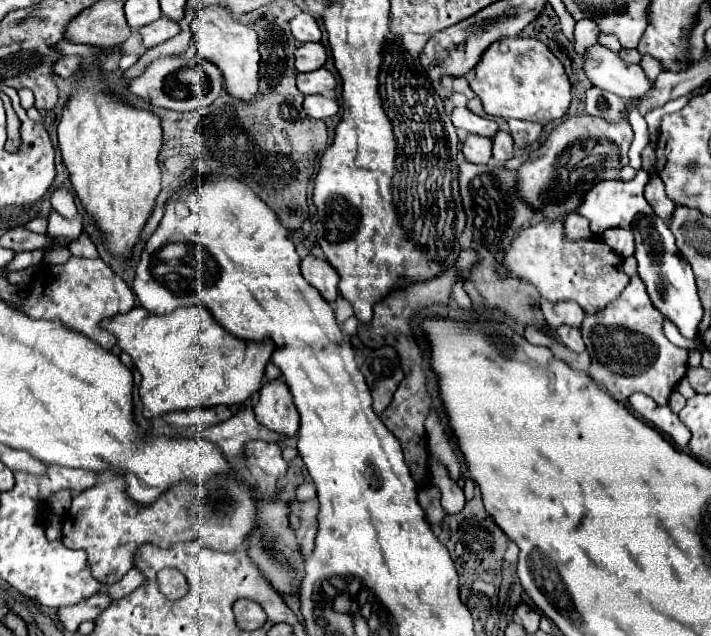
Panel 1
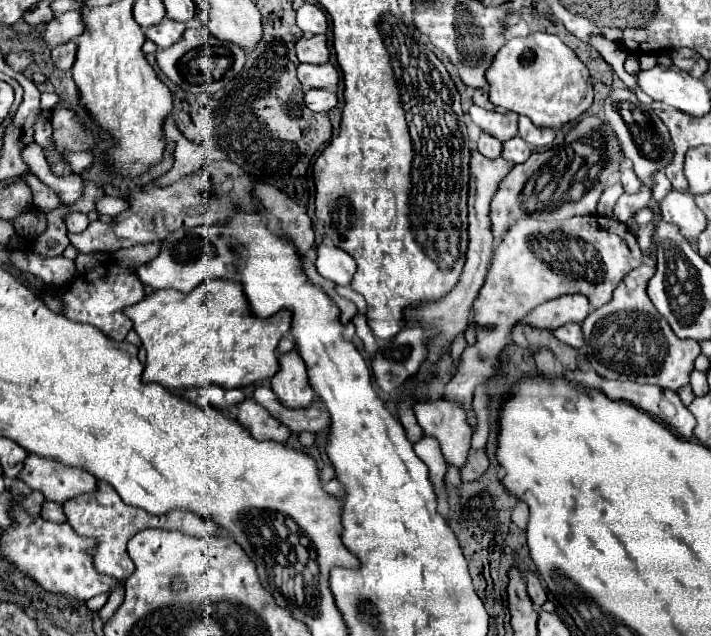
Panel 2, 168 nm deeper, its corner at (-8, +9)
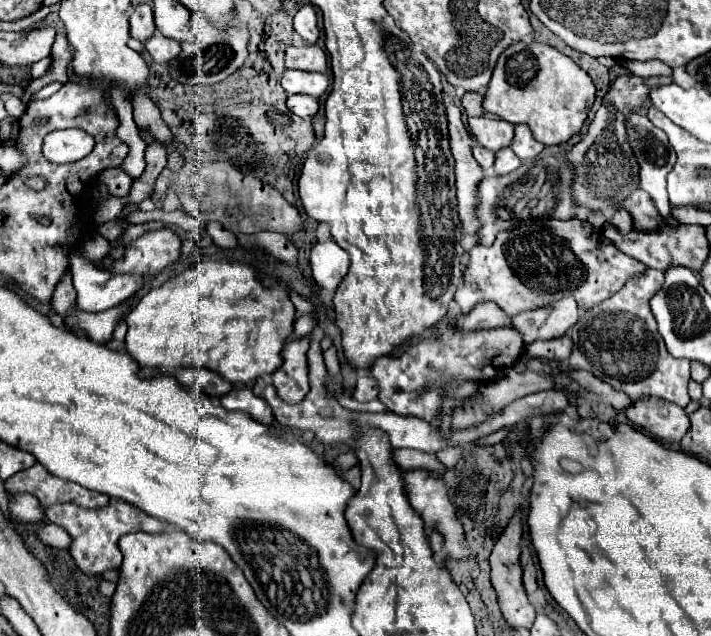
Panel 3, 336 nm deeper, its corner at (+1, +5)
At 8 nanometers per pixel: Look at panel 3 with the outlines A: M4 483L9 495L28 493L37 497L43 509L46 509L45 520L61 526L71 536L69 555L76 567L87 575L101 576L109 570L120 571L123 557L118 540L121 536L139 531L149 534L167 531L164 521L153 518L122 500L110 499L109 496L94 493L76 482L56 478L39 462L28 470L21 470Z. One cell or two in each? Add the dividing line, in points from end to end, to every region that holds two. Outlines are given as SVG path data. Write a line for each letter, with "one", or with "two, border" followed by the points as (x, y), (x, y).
A: two, border (110, 499), (105, 505), (95, 508), (72, 502), (53, 503), (45, 508)

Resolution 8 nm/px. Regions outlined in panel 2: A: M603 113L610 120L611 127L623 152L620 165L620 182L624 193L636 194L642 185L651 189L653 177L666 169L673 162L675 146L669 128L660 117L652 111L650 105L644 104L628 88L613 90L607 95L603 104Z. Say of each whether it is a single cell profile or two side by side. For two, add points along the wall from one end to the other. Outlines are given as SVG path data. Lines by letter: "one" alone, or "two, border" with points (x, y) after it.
A: two, border (624, 159), (628, 160), (633, 166), (632, 169), (642, 184)

